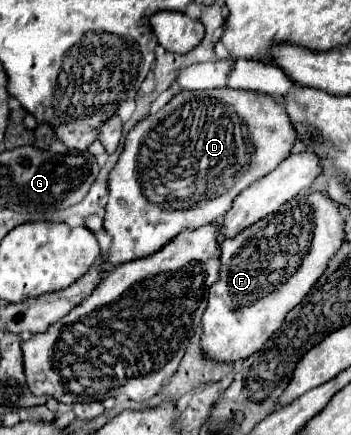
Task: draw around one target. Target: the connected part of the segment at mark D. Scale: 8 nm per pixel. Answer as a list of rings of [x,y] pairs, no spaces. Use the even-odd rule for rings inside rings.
[[[215,88],[191,94],[191,102],[189,92],[173,96],[161,110],[143,118],[127,134],[125,150],[109,176],[105,230],[111,234],[113,246],[107,252],[105,270],[157,252],[183,228],[199,228],[201,224],[209,224],[225,216],[239,192],[275,170],[279,162],[291,154],[295,142],[297,132],[287,116],[285,104],[277,102],[269,94]]]

